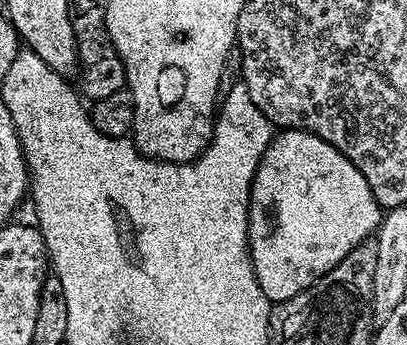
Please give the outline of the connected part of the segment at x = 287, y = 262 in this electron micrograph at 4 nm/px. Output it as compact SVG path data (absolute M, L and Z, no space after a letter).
M279 130L262 155L260 165L254 174L254 184L250 190L250 224L248 225L250 260L254 262L254 275L258 279L260 289L268 296L271 304L282 303L286 299L304 293L304 289L308 289L320 277L327 275L336 264L344 261L344 257L348 257L348 253L352 253L352 249L356 249L356 245L371 238L377 232L378 226L382 224L383 214L383 208L379 207L368 181L364 181L364 173L360 173L360 169L356 169L356 165L352 165L352 161L348 161L348 157L340 154L332 144L316 137L311 131Z

